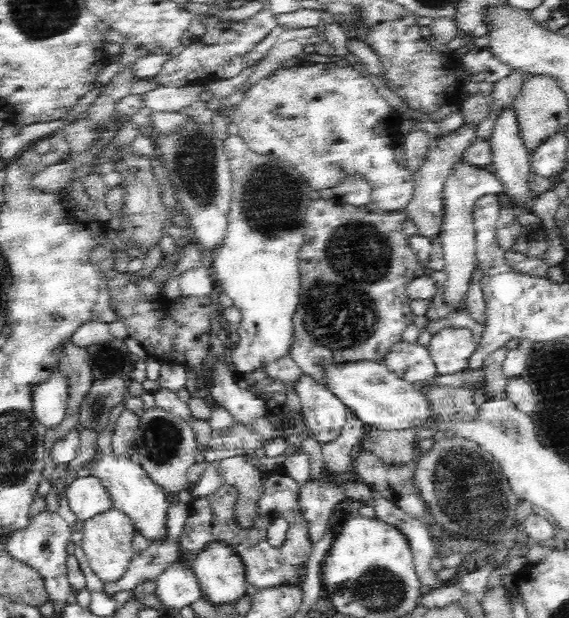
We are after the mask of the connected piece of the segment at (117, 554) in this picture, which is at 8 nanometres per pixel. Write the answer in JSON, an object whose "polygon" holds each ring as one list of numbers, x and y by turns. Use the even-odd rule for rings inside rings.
{"polygon":[[114,507,104,513,98,513,89,521,84,522,81,547,89,567,104,584,120,579,128,569,129,563,135,556,132,549,132,539,134,539,136,532,138,530,134,528,134,523,128,518,128,515]]}

